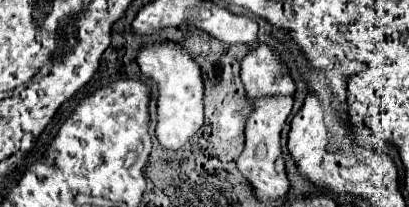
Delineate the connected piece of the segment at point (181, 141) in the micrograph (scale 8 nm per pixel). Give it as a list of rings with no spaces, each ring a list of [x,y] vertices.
[[[171,41],[141,49],[137,63],[141,67],[141,73],[157,83],[159,97],[157,97],[155,137],[159,145],[167,151],[183,149],[205,123],[205,105],[203,105],[205,85],[197,63],[189,57],[189,53],[181,45],[175,45]]]

